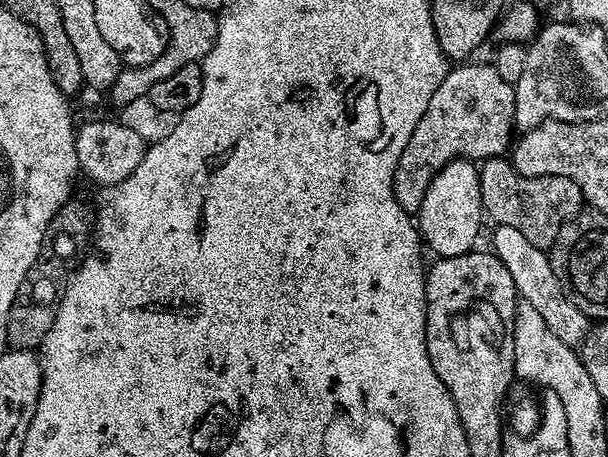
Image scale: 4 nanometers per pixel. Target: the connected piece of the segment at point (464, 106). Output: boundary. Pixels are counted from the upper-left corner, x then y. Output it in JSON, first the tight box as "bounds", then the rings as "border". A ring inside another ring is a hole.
{"bounds":[392,61,515,215],"border":[[[476,61],[449,69],[434,96],[430,96],[430,104],[426,104],[426,112],[422,112],[422,120],[418,120],[406,148],[402,148],[402,156],[398,156],[392,181],[394,200],[408,214],[419,215],[422,196],[426,196],[430,180],[438,176],[443,166],[459,157],[483,160],[503,155],[513,141],[515,85],[502,80],[495,65]]]}

